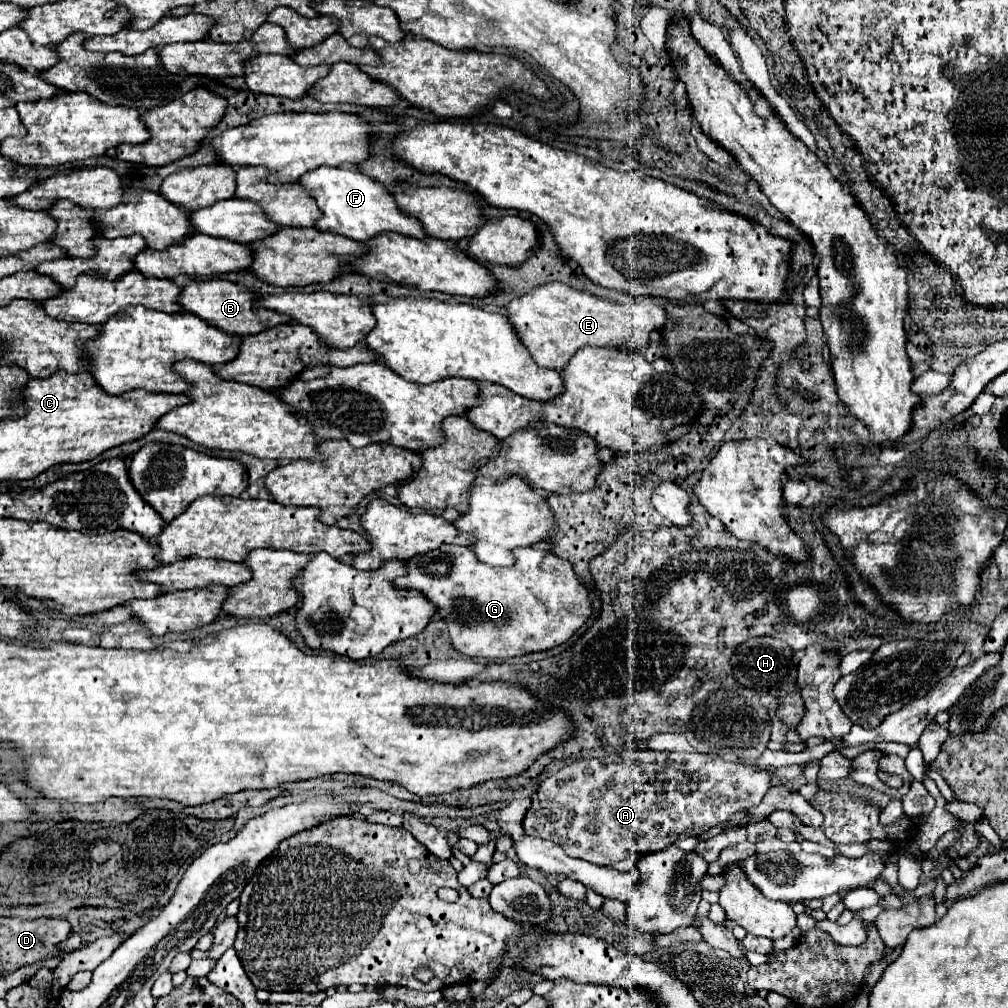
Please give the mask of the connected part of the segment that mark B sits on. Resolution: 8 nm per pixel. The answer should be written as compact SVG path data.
M190 280L178 294L176 302L190 314L196 314L210 326L224 330L226 334L258 334L260 330L272 328L276 324L284 324L284 318L274 310L252 310L254 294L242 284L234 284L228 280Z

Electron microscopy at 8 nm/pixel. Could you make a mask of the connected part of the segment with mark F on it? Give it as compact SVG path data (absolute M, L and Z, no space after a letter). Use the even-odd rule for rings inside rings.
M320 166L314 170L308 170L298 184L316 200L322 218L316 220L316 228L324 232L336 232L346 238L352 238L356 242L366 242L368 238L382 234L382 232L398 232L412 238L424 238L424 228L414 222L414 218L408 218L402 214L386 188L368 178L366 174L350 168L332 168L332 166Z

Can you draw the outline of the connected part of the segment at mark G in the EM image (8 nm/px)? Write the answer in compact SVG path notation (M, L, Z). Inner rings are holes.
M442 544L436 550L406 560L406 574L396 578L394 586L400 590L422 592L438 608L438 614L442 614L442 620L448 624L454 650L468 658L514 658L528 652L548 650L566 642L586 622L586 618L592 612L588 590L574 574L572 564L558 558L552 552L516 548L512 550L512 554L516 558L514 566L494 568L478 562L474 552L466 546Z

